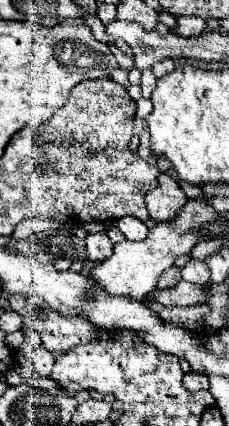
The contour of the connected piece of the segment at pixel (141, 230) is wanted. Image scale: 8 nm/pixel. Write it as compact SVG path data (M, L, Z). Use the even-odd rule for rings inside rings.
M121 217L115 221L115 227L119 227L119 231L125 235L125 239L129 241L143 241L149 233L147 225L135 217Z

